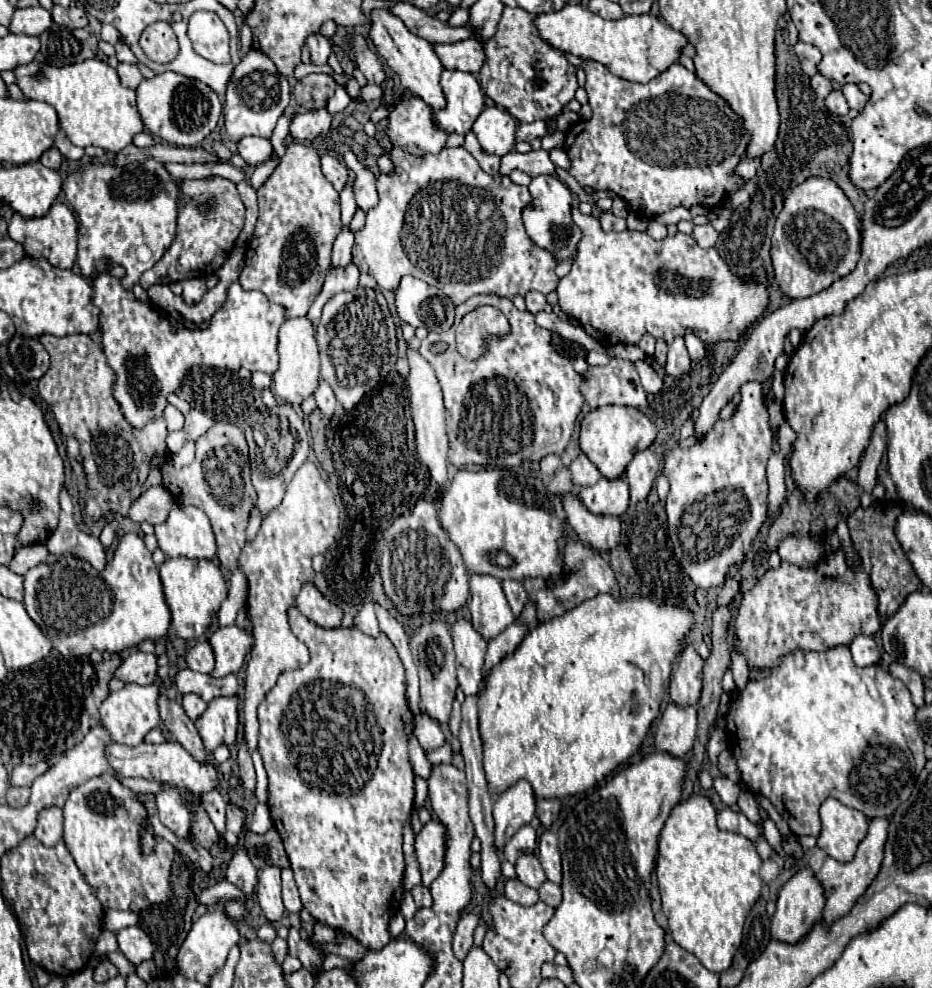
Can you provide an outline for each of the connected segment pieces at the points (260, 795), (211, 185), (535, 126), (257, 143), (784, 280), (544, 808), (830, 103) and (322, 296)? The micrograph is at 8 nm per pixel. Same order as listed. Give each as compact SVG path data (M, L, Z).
M258 748L254 750L252 760L254 760L256 776L258 776L258 784L256 784L256 792L254 794L256 794L258 802L266 802L268 800L268 776L266 776L266 770L264 770L264 764L262 764L262 756L260 756Z
M208 176L202 180L180 180L178 182L178 234L170 244L170 248L164 252L164 256L150 270L142 274L140 278L142 288L148 288L152 284L172 284L186 278L212 276L224 264L226 256L232 252L234 240L238 238L242 226L244 226L244 204L240 200L234 182L220 176Z
M546 120L530 122L530 124L520 124L520 126L516 128L516 142L520 142L520 140L534 140L534 138L542 138L542 136L546 136L546 132L548 132Z
M242 138L238 144L238 154L246 160L248 166L258 166L262 162L266 162L272 154L272 144L266 138Z
M812 176L788 194L776 218L770 256L776 282L790 298L818 294L856 268L860 258L860 218L834 180Z
M556 798L536 800L536 818L542 822L542 826L550 828L550 824L558 818L558 814L560 814L560 800Z
M832 90L828 96L826 96L826 108L834 114L840 114L840 116L846 116L848 114L848 104L844 102L844 96L840 94L840 90Z
M348 264L346 268L330 268L324 280L324 286L320 290L320 294L316 296L316 300L312 302L310 310L308 310L308 318L312 318L312 322L316 324L320 318L320 308L338 292L352 292L358 288L358 270L354 264Z

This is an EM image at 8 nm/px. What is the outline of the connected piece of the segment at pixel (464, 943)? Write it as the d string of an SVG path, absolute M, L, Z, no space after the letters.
M464 912L458 920L458 926L456 926L456 932L454 932L454 954L458 960L464 960L468 950L472 948L472 934L474 934L474 928L478 924L478 916L476 914L470 914L470 912Z

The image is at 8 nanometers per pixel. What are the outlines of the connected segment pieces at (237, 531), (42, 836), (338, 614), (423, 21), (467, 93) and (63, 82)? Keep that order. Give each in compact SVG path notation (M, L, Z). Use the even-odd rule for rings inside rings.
M216 422L208 432L196 440L196 458L190 466L176 470L170 462L162 466L164 486L172 492L178 504L190 504L206 512L216 536L216 556L230 572L238 566L238 554L246 544L246 526L250 510L256 502L256 490L250 482L250 456L244 432L226 422ZM206 458L206 476L202 462Z
M50 806L40 810L34 836L44 846L54 846L56 842L60 842L62 840L62 808Z
M306 582L296 598L296 608L314 624L324 628L338 628L343 618L342 608L332 604L312 582Z
M398 2L394 8L390 8L398 18L402 18L402 22L408 26L408 30L412 30L412 34L436 44L436 42L458 42L464 38L472 36L472 30L468 30L468 26L460 26L460 28L452 28L448 26L448 22L436 20L432 18L428 12L406 4L406 2Z
M444 70L442 92L446 106L432 110L434 124L446 134L466 134L484 108L484 94L478 80L470 72Z
M92 58L92 60L84 60L80 64L70 64L70 66L50 66L46 62L32 60L30 64L16 66L14 74L16 74L16 84L22 90L24 98L42 100L42 102L48 102L50 106L54 106L54 110L58 114L58 124L74 146L82 146L82 148L100 146L108 152L118 152L132 142L134 134L144 130L140 114L136 110L136 92L130 88L124 88L120 84L116 70L110 68L106 62Z

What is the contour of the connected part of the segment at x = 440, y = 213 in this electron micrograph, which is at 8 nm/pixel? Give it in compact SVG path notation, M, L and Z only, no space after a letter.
M462 146L444 148L440 154L436 154L436 156L428 154L424 158L416 158L416 156L412 156L412 154L408 154L408 152L400 150L400 148L392 148L390 158L396 164L396 174L390 174L390 176L388 174L380 174L378 176L378 184L376 186L378 186L380 202L378 202L378 206L374 206L374 208L370 208L366 212L366 224L364 224L364 228L360 232L356 232L356 242L352 246L352 262L358 266L360 272L370 274L380 288L396 290L400 280L402 280L402 276L410 274L414 278L420 278L420 280L440 288L444 294L448 294L448 298L454 304L460 304L460 302L464 302L464 300L468 300L470 296L476 296L476 294L504 294L506 298L514 298L516 294L526 296L530 290L538 290L542 294L548 294L548 292L556 290L556 286L558 286L558 276L554 272L556 260L552 258L552 254L548 254L548 250L540 250L540 248L532 246L532 240L528 238L528 234L524 230L522 210L530 202L530 194L528 194L526 186L516 186L508 176L500 176L500 174L498 176L490 176L490 174L486 174L478 166L476 158Z

